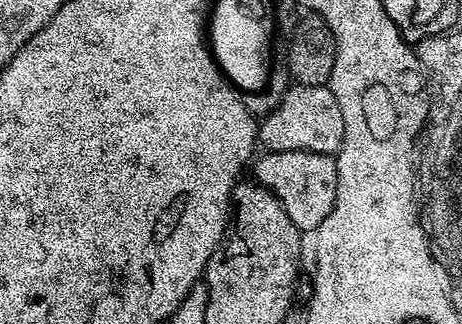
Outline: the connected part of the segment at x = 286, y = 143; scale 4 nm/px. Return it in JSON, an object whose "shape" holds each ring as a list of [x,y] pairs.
{"shape":[[[291,85],[280,104],[261,119],[256,138],[267,151],[324,153],[337,155],[344,140],[344,112],[336,104],[336,96],[325,86]]]}

